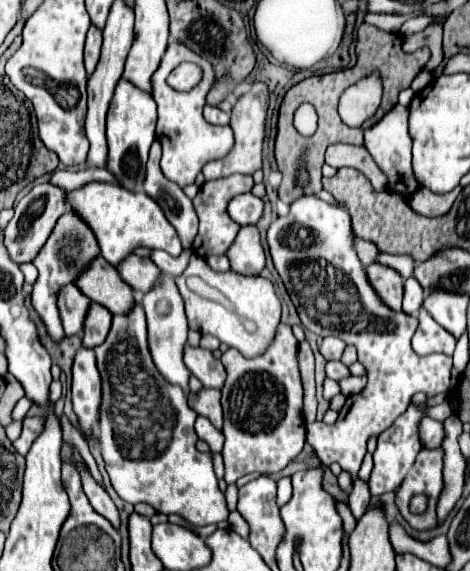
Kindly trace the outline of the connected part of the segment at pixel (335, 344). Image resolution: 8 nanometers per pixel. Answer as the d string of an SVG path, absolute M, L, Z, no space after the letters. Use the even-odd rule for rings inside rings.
M326 337L326 339L322 341L322 355L324 355L328 361L340 359L342 353L344 353L344 349L346 349L346 343L344 343L342 339L332 341L332 337Z

